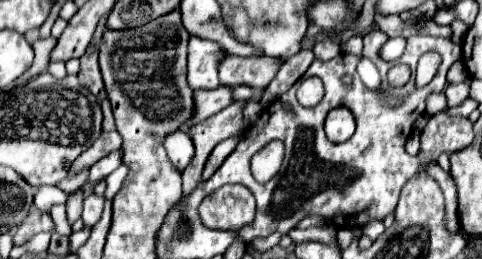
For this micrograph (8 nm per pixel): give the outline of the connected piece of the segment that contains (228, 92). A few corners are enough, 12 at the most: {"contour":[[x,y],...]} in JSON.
{"contour":[[218,86],[194,92],[196,120],[206,120],[234,102],[232,88]]}

